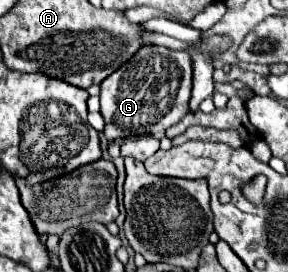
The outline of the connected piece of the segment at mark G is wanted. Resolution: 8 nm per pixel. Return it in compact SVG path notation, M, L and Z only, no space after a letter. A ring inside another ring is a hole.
M143 45L123 67L101 83L101 115L105 119L103 135L107 141L155 135L161 137L169 127L189 113L193 89L193 65L187 51L173 51L159 45Z

